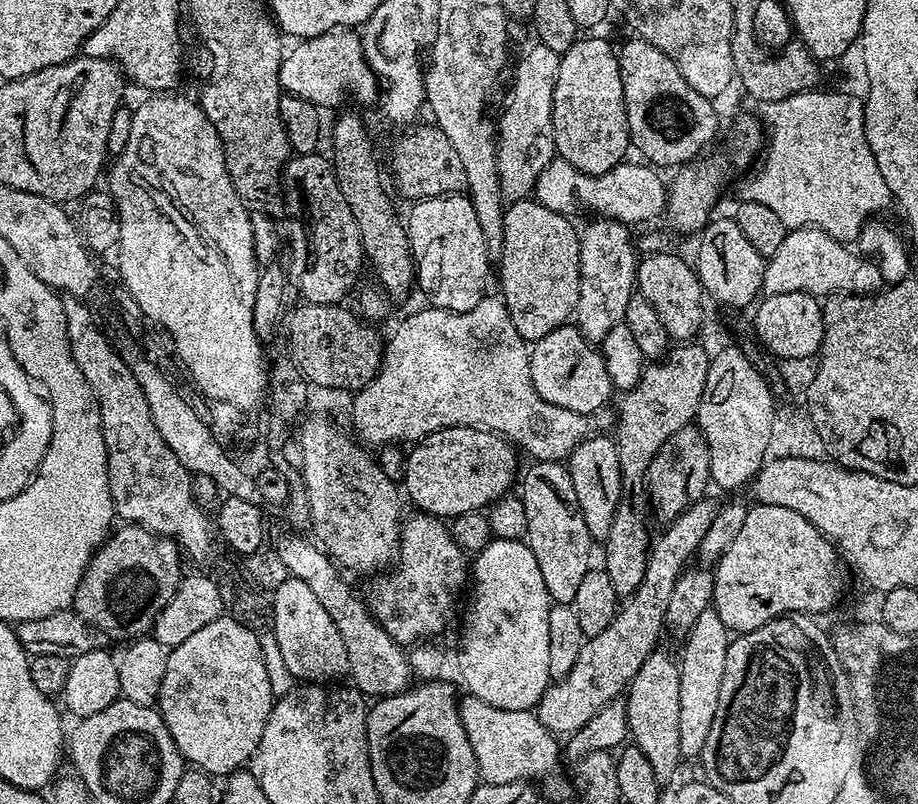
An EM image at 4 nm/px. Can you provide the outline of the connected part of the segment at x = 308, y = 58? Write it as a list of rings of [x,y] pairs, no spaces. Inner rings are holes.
[[[337,30],[327,32],[321,36],[315,36],[309,40],[299,41],[295,45],[297,48],[293,52],[289,51],[280,63],[280,86],[287,95],[297,96],[303,100],[309,100],[321,110],[327,108],[339,109],[344,99],[349,96],[352,100],[357,100],[360,104],[377,103],[382,92],[382,84],[372,67],[368,65],[368,60],[364,56],[363,39],[355,31]]]

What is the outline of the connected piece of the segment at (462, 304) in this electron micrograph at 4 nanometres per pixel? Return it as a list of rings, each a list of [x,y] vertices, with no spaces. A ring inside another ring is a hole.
[[[464,194],[451,196],[435,196],[415,201],[406,216],[408,245],[412,248],[412,258],[416,262],[416,279],[418,288],[424,291],[429,305],[447,312],[465,312],[474,310],[478,302],[486,295],[484,287],[488,284],[488,263],[490,257],[486,238],[482,234],[482,226],[478,226],[478,214],[474,212],[471,199]]]

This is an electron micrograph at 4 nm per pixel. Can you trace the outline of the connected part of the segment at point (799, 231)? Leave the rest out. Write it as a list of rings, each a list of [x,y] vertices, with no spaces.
[[[793,228],[782,238],[782,246],[767,257],[764,265],[764,296],[805,292],[817,298],[833,294],[855,294],[867,296],[885,287],[883,274],[871,258],[865,258],[859,251],[851,252],[843,240],[836,240],[817,228]]]

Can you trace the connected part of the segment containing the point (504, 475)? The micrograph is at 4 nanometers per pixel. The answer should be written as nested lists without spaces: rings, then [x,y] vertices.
[[[443,428],[437,432],[431,432],[419,442],[413,443],[411,448],[412,453],[409,451],[404,461],[404,479],[402,481],[402,488],[406,493],[407,499],[409,496],[409,498],[420,507],[417,509],[419,509],[421,513],[441,518],[451,518],[458,514],[479,512],[487,509],[493,502],[495,502],[495,500],[499,500],[501,496],[509,495],[511,488],[508,487],[511,486],[512,479],[516,476],[516,455],[518,455],[518,452],[517,449],[498,432],[490,432],[487,428]]]

